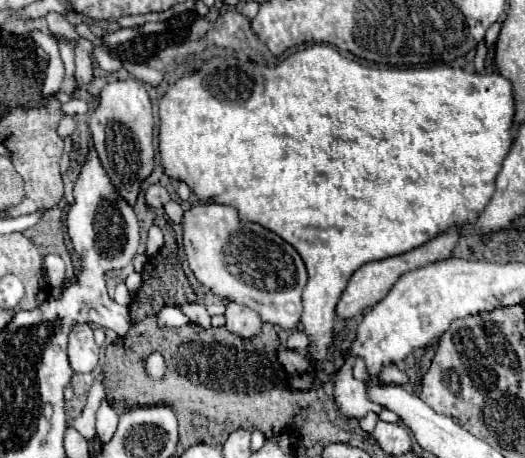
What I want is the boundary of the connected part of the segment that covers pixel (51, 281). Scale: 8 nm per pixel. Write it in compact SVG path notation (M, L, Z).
M47 254L45 256L45 280L49 286L63 286L65 278L65 268L63 260L57 254Z

